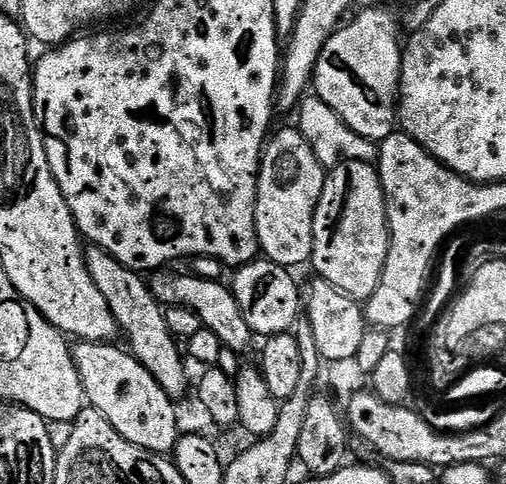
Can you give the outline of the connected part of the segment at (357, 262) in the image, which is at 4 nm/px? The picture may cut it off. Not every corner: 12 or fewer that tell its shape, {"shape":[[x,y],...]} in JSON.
{"shape":[[349,161],[348,194],[315,272],[364,303],[388,258],[377,166]]}

